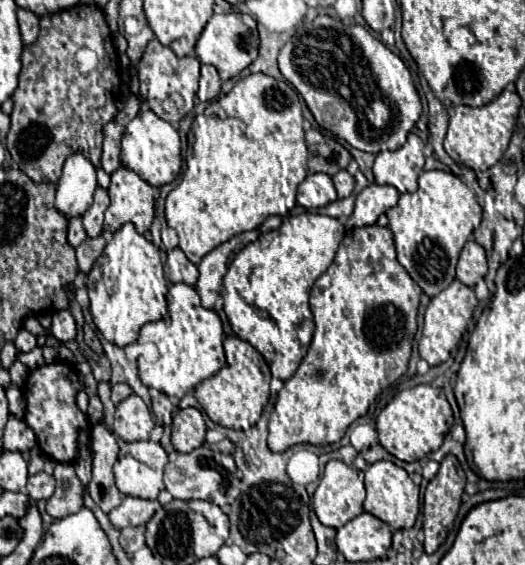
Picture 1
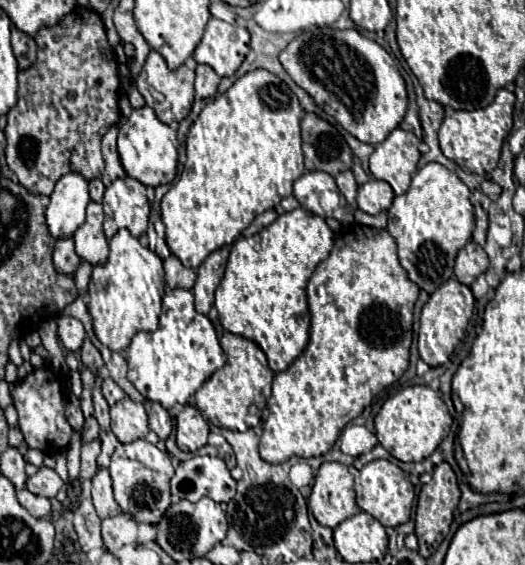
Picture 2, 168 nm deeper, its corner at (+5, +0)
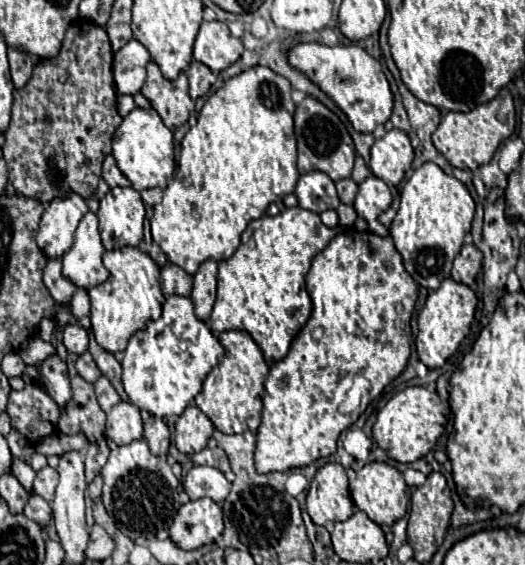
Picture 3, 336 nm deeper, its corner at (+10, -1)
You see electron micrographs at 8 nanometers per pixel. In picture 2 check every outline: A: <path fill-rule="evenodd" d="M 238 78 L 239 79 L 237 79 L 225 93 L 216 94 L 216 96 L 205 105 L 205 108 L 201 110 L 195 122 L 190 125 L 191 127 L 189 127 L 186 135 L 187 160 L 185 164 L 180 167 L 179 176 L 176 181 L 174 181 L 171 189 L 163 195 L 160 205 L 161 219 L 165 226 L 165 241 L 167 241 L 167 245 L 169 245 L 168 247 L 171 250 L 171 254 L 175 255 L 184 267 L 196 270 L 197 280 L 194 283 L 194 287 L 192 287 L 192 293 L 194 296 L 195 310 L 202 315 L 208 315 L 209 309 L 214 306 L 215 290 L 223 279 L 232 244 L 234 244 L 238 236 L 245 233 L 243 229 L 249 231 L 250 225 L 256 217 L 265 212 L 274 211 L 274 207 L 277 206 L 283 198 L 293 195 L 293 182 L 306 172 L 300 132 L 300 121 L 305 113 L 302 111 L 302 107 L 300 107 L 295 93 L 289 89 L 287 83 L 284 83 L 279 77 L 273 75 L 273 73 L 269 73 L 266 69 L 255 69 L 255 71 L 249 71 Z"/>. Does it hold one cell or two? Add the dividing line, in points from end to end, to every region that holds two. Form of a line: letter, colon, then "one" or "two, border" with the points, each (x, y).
A: two, border (231, 244), (225, 243), (213, 250), (196, 270)

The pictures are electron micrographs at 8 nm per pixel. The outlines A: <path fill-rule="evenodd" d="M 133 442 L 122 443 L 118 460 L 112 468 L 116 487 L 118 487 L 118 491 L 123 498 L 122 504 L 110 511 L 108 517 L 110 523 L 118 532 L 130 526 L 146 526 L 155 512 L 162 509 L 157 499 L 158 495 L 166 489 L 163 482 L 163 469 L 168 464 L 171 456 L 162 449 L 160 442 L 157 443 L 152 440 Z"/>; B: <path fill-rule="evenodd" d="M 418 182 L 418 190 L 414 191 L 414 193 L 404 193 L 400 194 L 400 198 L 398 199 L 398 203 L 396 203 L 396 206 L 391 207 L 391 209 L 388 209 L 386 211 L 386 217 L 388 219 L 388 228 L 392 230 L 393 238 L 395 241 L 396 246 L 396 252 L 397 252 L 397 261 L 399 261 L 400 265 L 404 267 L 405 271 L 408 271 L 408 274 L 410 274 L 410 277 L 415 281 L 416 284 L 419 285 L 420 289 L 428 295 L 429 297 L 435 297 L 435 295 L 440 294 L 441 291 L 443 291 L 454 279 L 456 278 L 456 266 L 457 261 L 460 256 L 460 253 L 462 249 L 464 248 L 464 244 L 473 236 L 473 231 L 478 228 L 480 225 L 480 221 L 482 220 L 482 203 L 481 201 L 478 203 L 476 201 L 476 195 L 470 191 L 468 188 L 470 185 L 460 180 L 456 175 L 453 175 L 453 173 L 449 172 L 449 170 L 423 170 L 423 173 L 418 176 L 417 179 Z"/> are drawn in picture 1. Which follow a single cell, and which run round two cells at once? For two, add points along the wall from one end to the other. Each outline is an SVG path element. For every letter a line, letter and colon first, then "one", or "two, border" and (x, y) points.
A: two, border (123, 496), (128, 495), (156, 500)
B: one

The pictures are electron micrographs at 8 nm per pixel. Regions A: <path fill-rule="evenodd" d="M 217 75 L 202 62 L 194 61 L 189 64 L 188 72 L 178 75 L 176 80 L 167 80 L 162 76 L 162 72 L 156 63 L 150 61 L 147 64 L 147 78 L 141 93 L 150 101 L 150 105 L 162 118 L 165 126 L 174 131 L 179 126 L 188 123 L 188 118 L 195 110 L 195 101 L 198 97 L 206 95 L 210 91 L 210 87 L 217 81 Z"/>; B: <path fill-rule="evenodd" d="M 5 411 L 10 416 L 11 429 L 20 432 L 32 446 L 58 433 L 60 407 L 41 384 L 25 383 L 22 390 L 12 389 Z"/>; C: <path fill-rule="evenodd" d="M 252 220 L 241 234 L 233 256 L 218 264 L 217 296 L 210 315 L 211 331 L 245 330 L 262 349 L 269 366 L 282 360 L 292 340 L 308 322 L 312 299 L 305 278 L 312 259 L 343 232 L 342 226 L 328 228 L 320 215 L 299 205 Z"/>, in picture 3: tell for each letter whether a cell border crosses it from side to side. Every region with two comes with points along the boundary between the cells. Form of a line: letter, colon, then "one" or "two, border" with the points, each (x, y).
A: two, border (185, 73), (188, 82), (188, 95), (194, 101)
B: one
C: one

